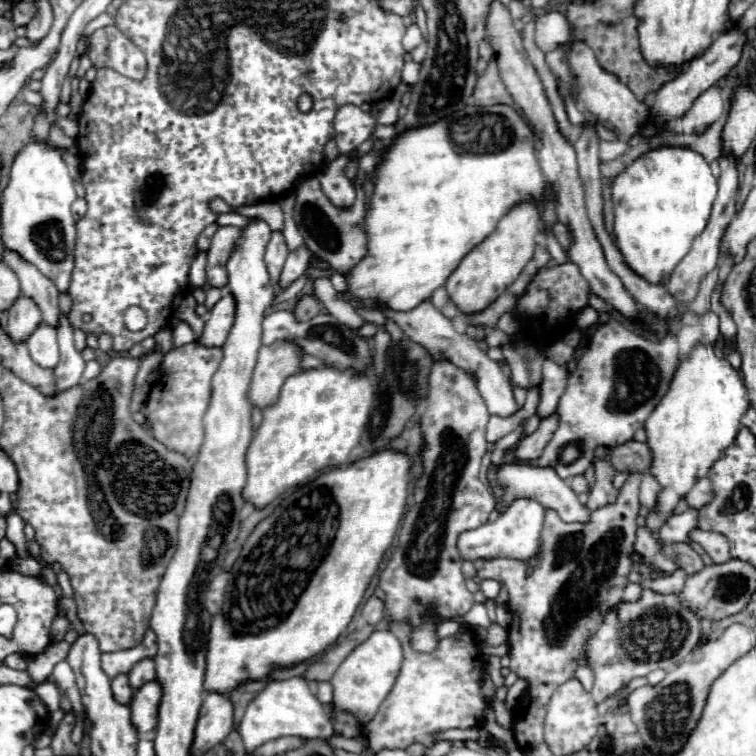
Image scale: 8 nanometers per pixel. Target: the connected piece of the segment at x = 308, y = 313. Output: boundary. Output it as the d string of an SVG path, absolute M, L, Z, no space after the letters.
M301 296L297 306L295 306L295 316L297 320L311 320L321 312L321 302L315 296Z

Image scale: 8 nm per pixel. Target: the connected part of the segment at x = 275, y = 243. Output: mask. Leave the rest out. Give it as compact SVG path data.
M273 232L271 240L267 244L267 252L265 252L265 264L267 264L267 270L269 270L273 286L277 286L277 280L279 280L279 274L281 274L281 268L285 264L287 254L289 254L289 250L287 250L283 234Z

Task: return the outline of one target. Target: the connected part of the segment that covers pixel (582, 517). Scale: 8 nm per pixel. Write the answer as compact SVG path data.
M509 462L503 466L489 466L487 470L487 480L491 484L493 496L495 496L495 510L505 512L517 498L533 498L537 500L543 508L551 508L559 514L561 520L565 522L585 522L589 520L589 510L579 504L577 494L571 490L567 480L559 478L557 472L549 466L537 466L531 462Z

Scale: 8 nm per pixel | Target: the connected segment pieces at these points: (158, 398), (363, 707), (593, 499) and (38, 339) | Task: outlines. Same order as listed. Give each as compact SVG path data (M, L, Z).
M197 342L173 348L165 354L159 378L147 398L147 412L153 422L153 436L169 450L187 456L189 460L199 454L203 442L203 414L211 398L211 378L223 358L223 350L209 348Z
M387 628L375 630L365 642L361 642L341 662L335 676L331 678L333 704L337 704L337 708L345 708L345 710L353 712L357 716L357 720L361 720L361 724L367 724L375 716L381 702L391 692L395 678L399 674L401 662L403 662L403 648L401 648L401 642L397 640L397 636Z
M609 454L605 460L595 462L595 474L597 474L597 480L589 492L589 502L587 502L589 510L597 510L597 508L601 508L617 498L617 490L613 488L615 470L611 468Z
M41 324L33 336L27 340L27 348L31 358L43 368L55 368L59 362L59 348L57 348L57 330Z

